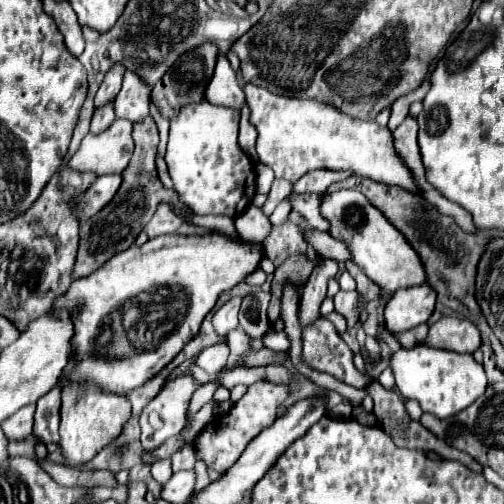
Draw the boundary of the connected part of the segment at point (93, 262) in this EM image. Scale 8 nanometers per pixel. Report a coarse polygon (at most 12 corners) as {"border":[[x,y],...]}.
{"border":[[151,116],[133,126],[135,154],[119,192],[81,222],[73,280],[127,250],[159,202]]}

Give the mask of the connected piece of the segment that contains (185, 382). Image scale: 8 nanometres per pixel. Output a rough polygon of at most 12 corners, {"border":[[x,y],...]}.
{"border":[[177,376],[143,408],[141,444],[155,450],[187,424],[197,384]]}

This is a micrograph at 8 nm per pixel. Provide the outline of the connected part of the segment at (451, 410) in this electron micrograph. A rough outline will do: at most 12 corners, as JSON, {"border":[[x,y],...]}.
{"border":[[399,348],[397,390],[449,418],[487,386],[471,354]]}

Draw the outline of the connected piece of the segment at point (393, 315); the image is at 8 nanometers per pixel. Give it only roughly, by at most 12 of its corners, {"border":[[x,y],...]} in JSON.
{"border":[[429,284],[397,290],[385,306],[395,334],[427,322],[435,310]]}

